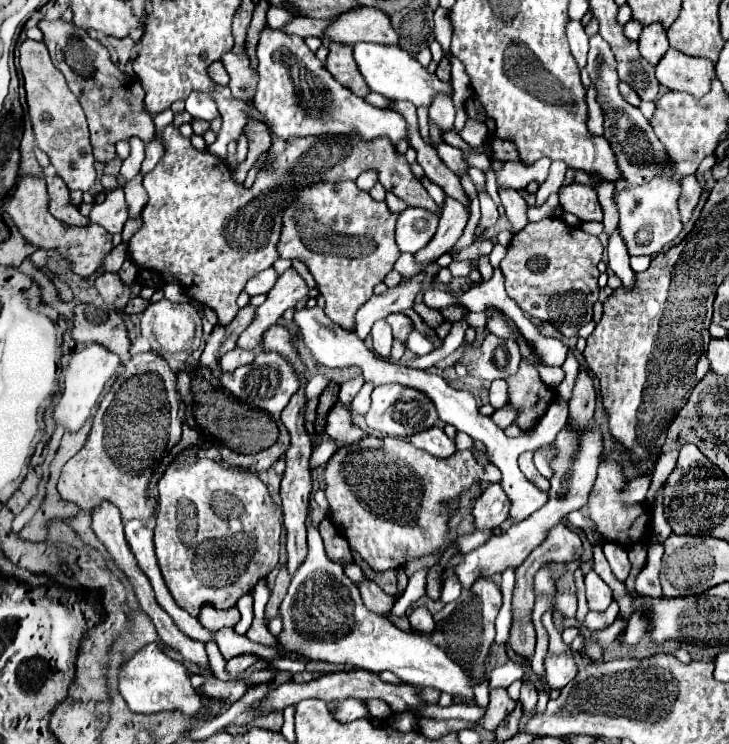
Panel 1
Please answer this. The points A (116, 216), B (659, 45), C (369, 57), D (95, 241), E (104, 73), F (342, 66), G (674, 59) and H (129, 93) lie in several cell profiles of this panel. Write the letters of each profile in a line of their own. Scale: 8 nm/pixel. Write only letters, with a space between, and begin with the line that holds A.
A
B
C
D
E H
F
G

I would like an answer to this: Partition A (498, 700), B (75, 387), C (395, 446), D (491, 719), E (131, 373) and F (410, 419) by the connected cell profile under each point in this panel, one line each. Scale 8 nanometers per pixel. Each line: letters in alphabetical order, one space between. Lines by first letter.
A D
B
C
E
F

